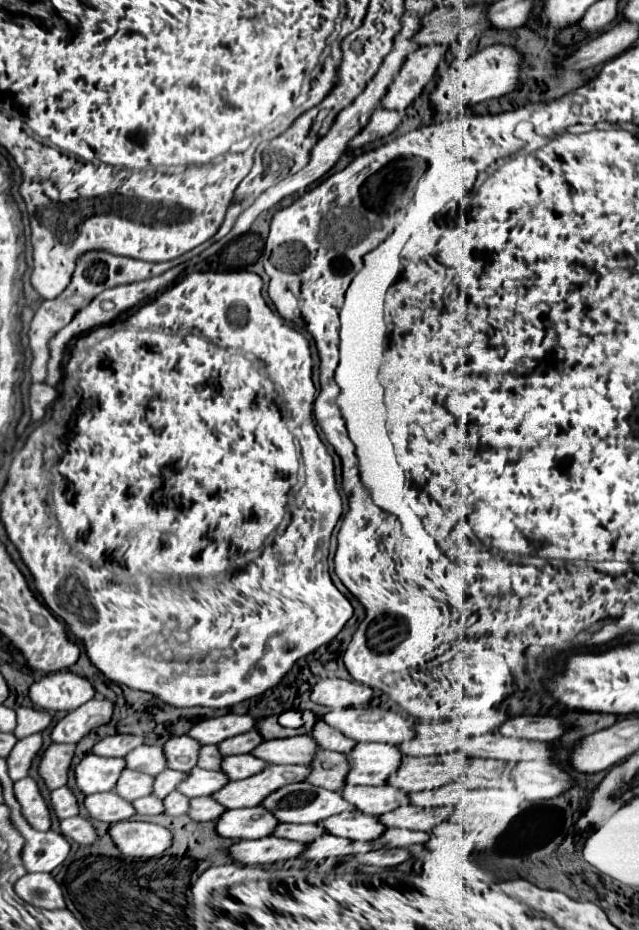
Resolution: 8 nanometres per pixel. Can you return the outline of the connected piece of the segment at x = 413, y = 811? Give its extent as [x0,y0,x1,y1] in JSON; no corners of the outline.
[381,807,451,831]

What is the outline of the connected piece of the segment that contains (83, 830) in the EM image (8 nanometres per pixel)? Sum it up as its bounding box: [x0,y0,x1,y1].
[61,817,99,845]

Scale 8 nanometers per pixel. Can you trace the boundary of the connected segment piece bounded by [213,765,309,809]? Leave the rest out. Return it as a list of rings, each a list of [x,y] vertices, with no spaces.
[[[269,765],[265,771],[249,779],[231,781],[221,791],[213,793],[213,797],[227,809],[255,807],[261,805],[261,799],[265,799],[265,795],[277,791],[277,787],[301,783],[307,781],[307,777],[309,777],[307,765]]]

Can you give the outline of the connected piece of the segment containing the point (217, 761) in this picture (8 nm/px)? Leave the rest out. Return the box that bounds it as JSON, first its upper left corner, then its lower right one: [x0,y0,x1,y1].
[199,745,223,769]

